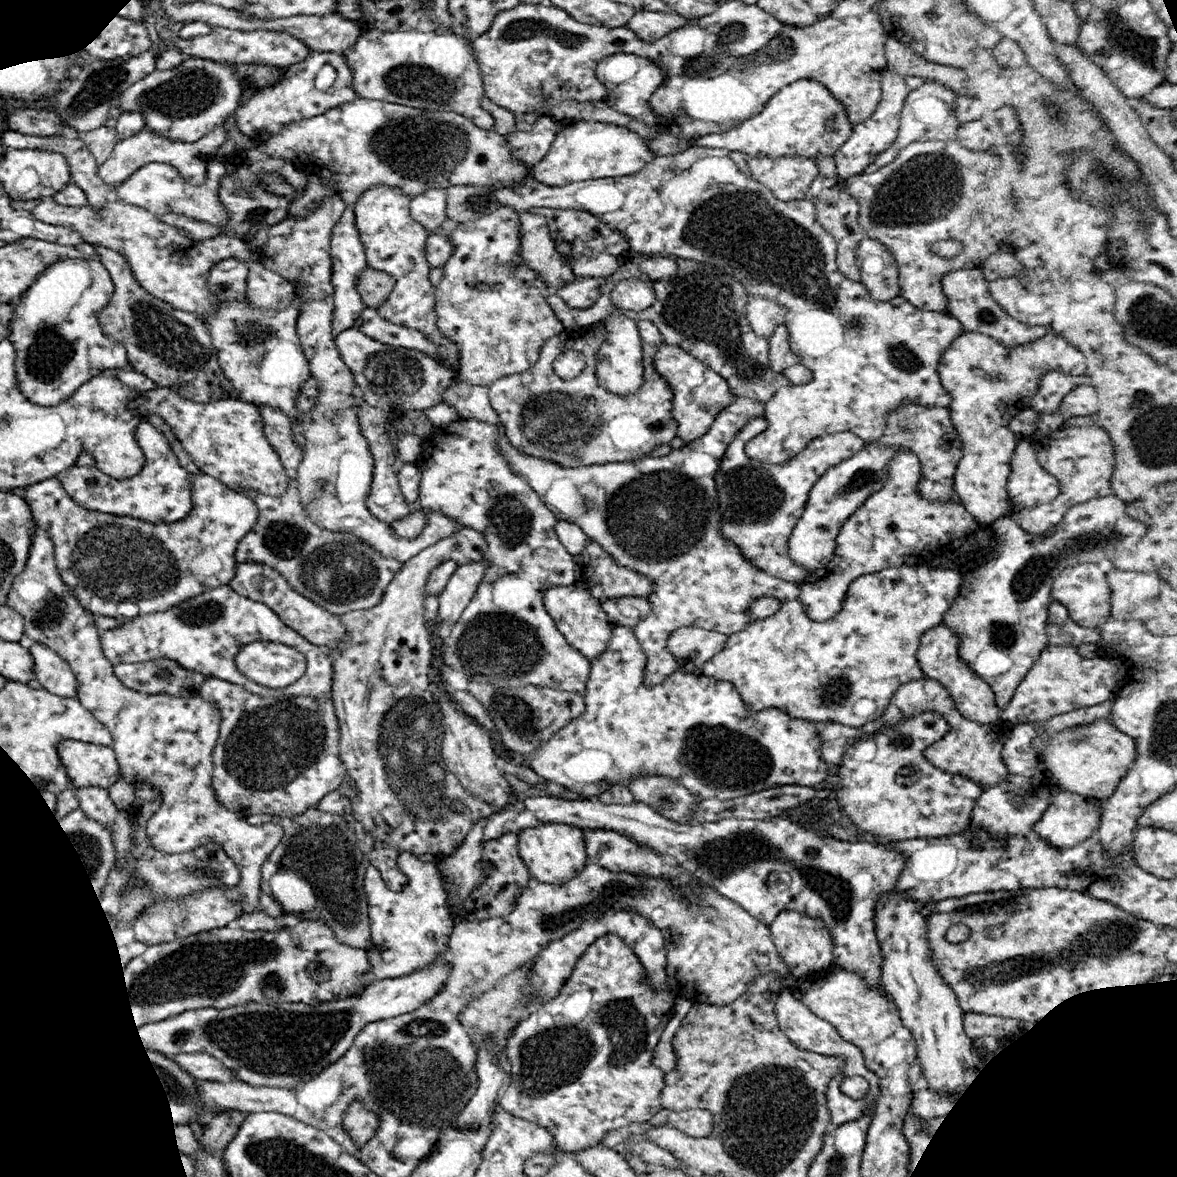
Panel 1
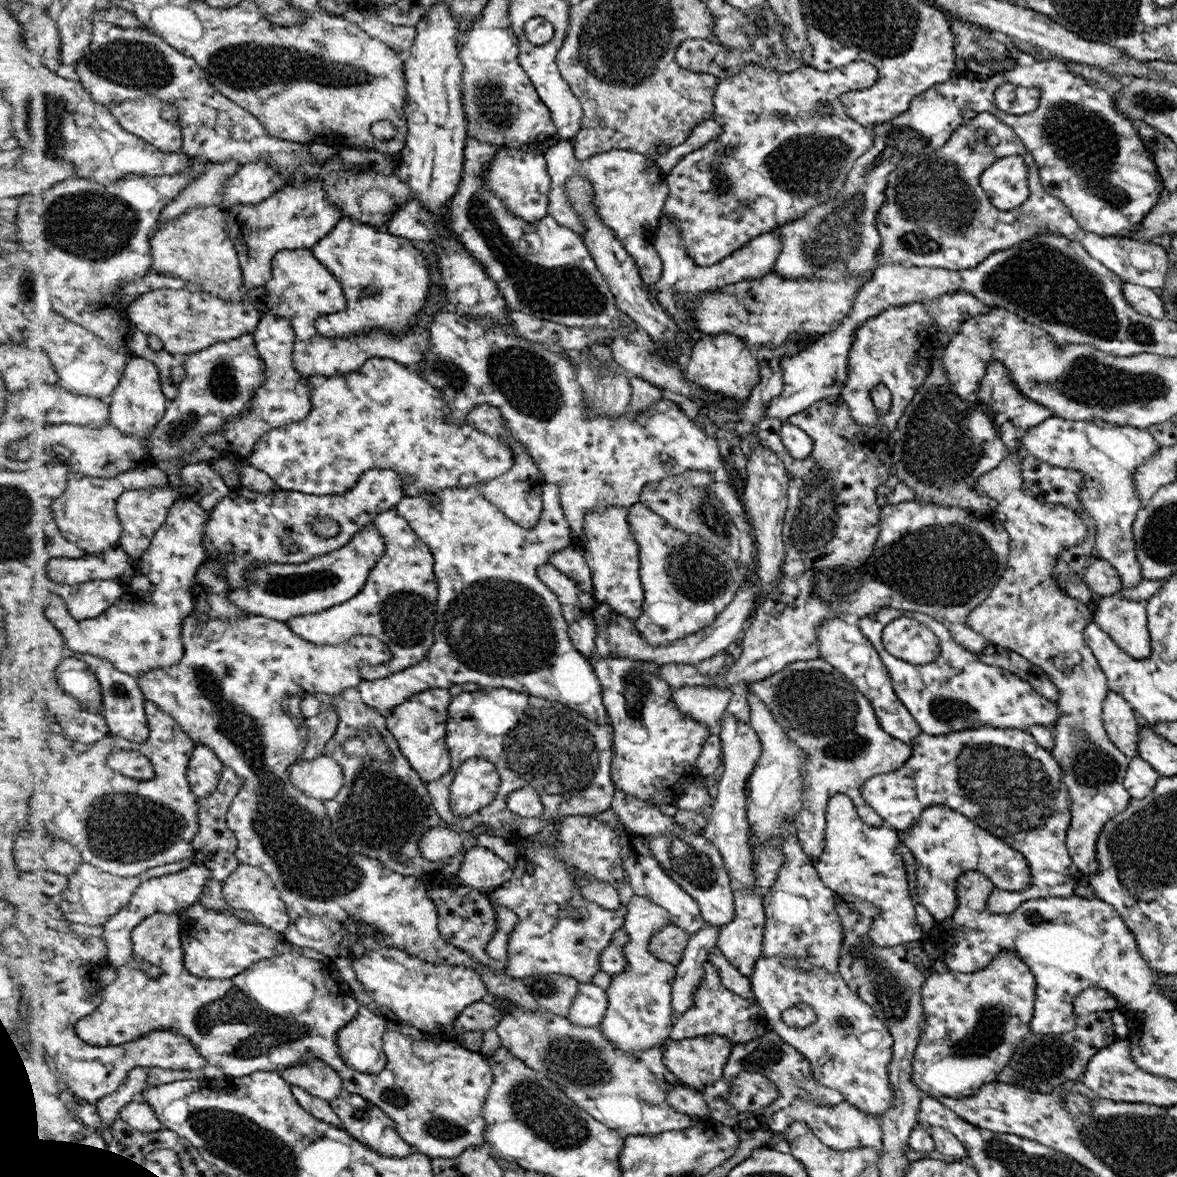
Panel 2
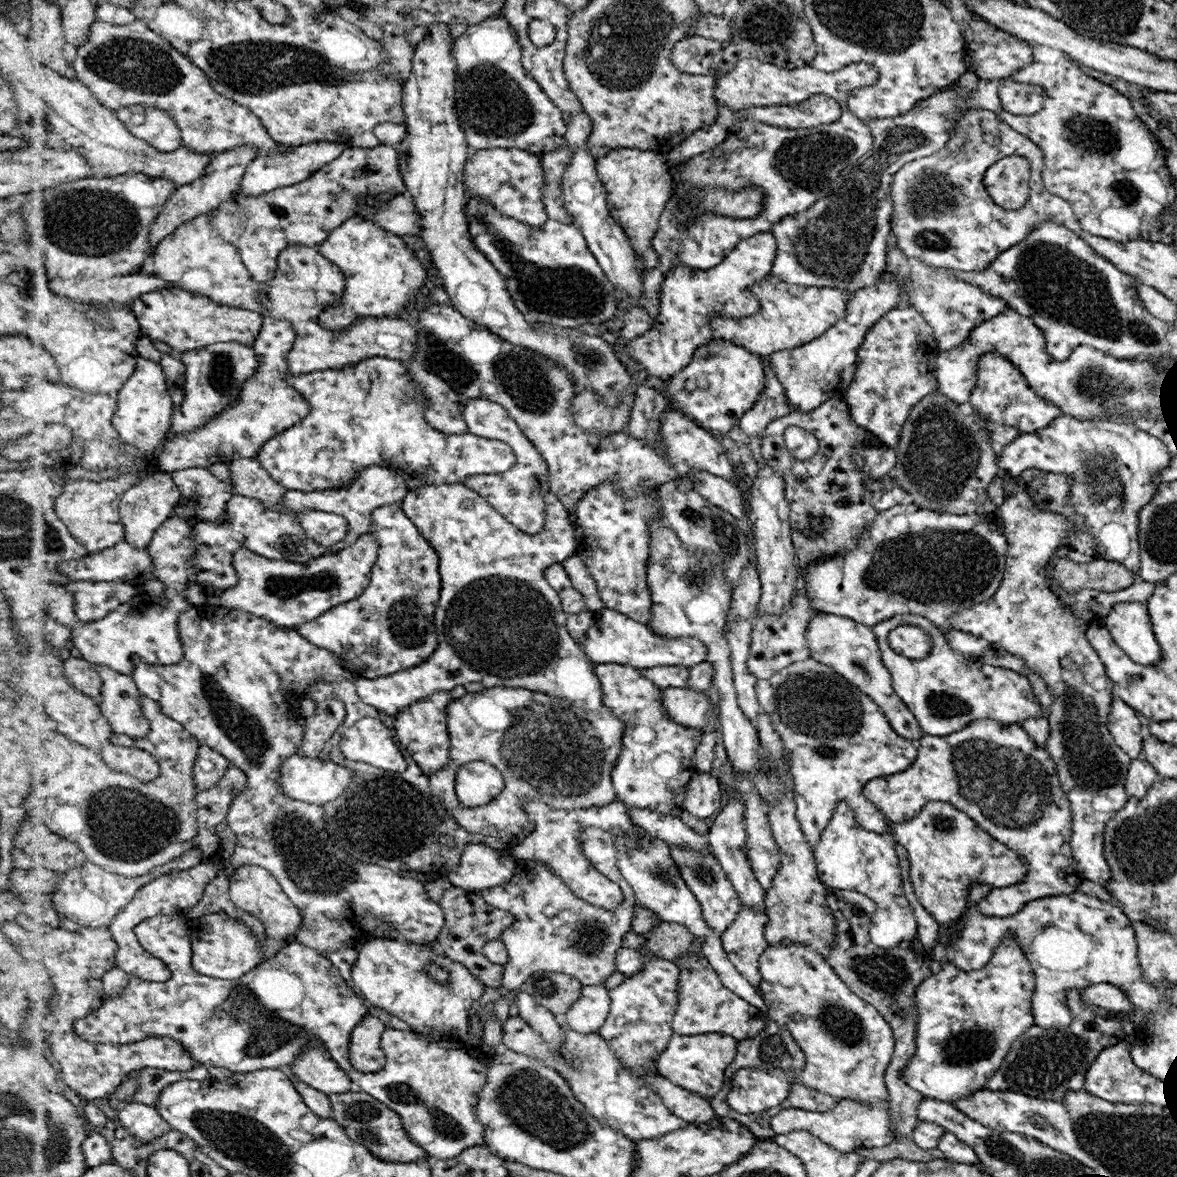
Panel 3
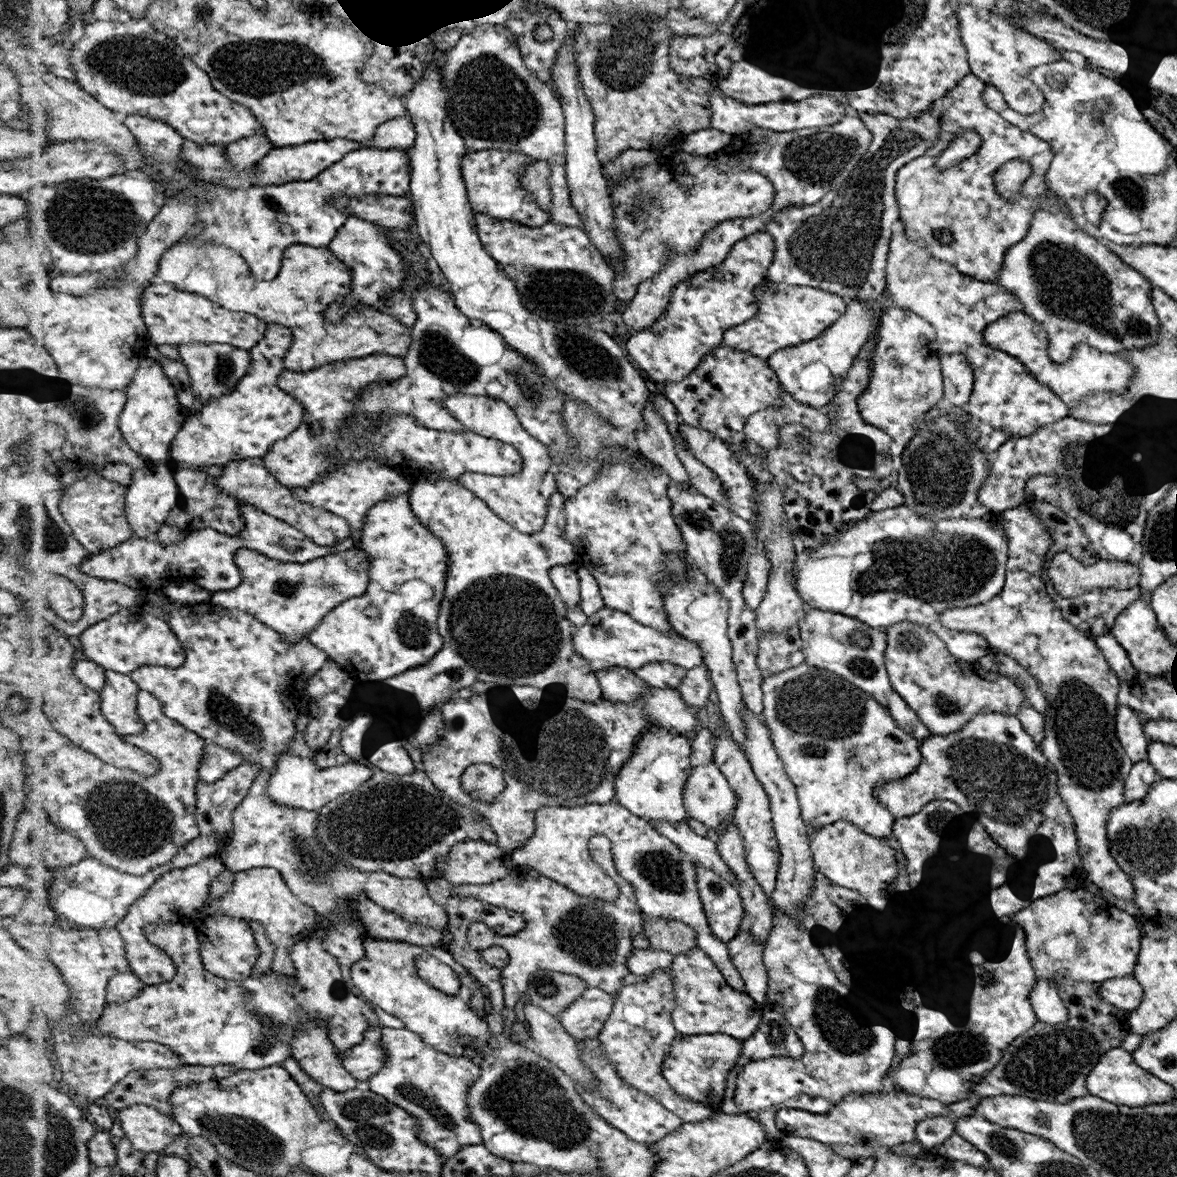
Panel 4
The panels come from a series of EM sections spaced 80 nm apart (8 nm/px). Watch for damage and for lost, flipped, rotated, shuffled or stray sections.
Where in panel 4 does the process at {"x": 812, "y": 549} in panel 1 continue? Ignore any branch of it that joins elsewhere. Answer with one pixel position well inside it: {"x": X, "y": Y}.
{"x": 293, "y": 597}

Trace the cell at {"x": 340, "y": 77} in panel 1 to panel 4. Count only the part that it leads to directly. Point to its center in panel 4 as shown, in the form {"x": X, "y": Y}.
{"x": 692, "y": 1155}

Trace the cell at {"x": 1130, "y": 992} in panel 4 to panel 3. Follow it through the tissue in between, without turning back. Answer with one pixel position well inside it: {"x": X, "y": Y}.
{"x": 1111, "y": 997}

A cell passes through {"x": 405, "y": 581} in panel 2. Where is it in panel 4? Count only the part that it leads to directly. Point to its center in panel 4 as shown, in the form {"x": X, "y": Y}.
{"x": 388, "y": 631}

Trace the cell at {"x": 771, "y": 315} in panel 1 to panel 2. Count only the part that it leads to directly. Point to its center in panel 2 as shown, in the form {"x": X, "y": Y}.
{"x": 323, "y": 778}

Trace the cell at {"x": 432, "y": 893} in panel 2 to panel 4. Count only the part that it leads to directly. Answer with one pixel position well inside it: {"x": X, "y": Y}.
{"x": 462, "y": 912}

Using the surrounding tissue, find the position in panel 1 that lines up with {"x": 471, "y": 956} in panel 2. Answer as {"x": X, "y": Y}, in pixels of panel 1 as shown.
{"x": 556, "y": 204}

